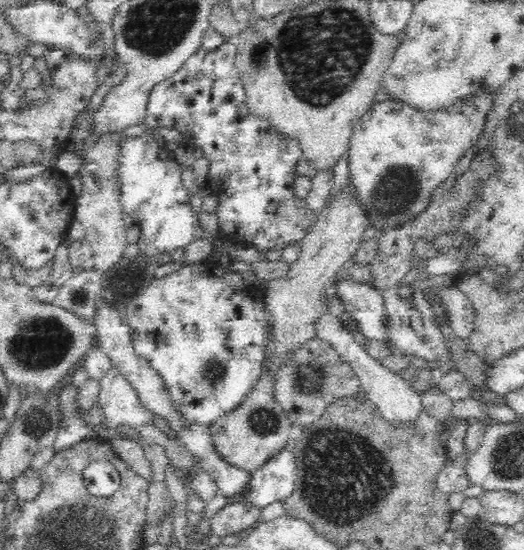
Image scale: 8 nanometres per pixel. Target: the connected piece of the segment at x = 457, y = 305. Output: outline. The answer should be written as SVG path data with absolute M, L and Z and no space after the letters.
M456 285L440 290L439 295L449 313L452 329L458 337L468 340L476 325L474 302Z

